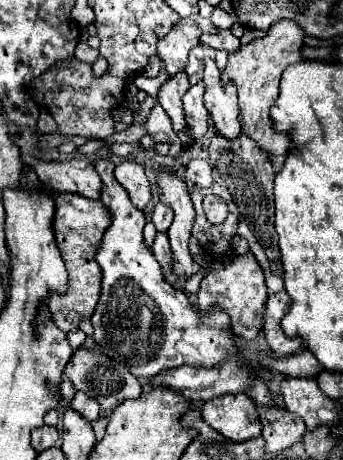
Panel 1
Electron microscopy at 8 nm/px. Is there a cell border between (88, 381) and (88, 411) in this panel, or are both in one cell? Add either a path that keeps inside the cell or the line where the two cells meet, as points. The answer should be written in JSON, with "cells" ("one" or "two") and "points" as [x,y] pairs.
{"cells":"two","points":[[77,390],[84,391],[84,393],[87,393],[90,397],[96,399],[96,401],[98,401],[98,403],[100,404],[101,410],[103,412]]}

